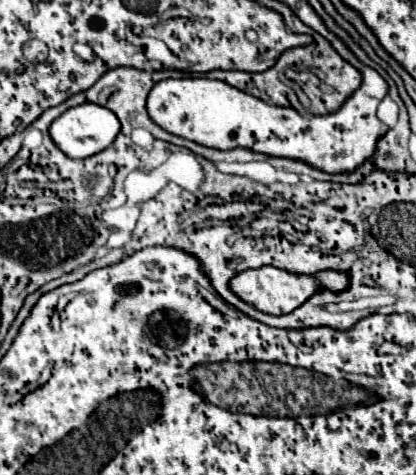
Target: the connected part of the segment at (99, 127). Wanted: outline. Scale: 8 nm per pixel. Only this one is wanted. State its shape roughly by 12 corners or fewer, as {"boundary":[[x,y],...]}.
{"boundary":[[96,103],[70,107],[50,125],[70,159],[104,151],[118,117]]}

